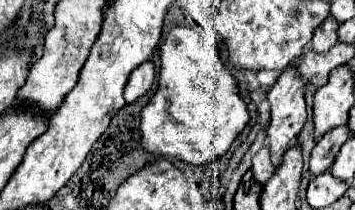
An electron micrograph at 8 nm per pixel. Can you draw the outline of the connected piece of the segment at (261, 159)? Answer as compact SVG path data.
M263 146L255 156L253 156L253 166L251 166L251 170L253 170L253 178L261 184L261 186L265 186L265 182L271 178L271 174L273 174L273 166L271 166L271 160L269 160L269 150L267 150L267 146Z

